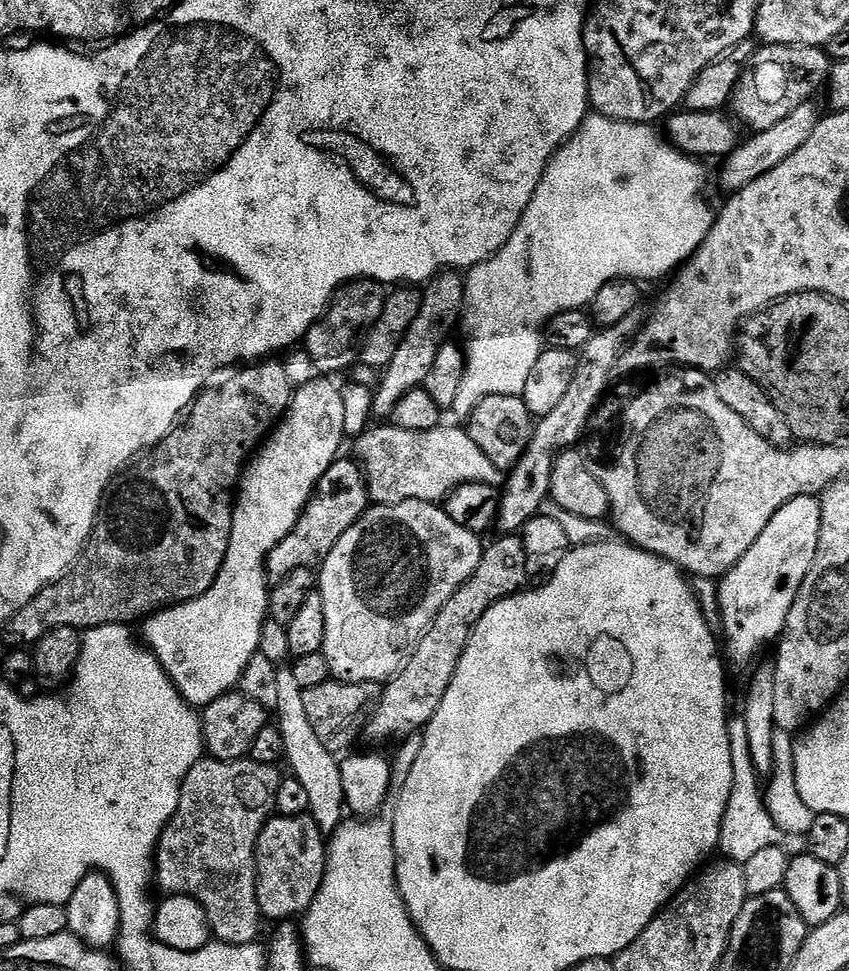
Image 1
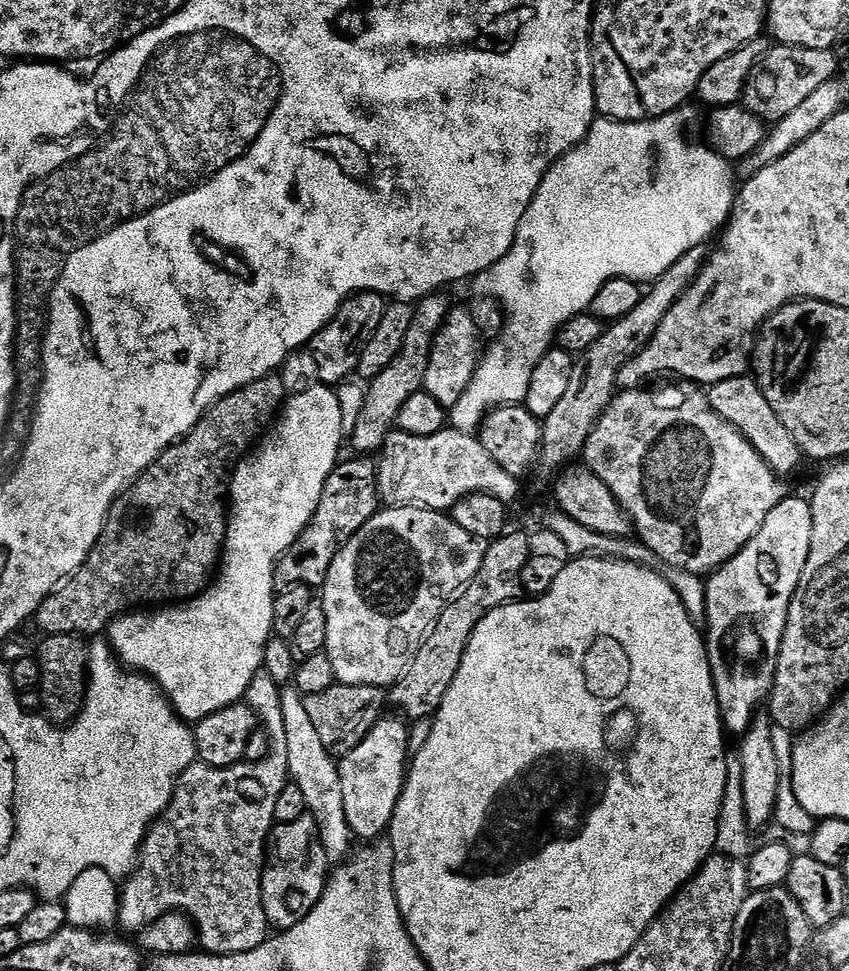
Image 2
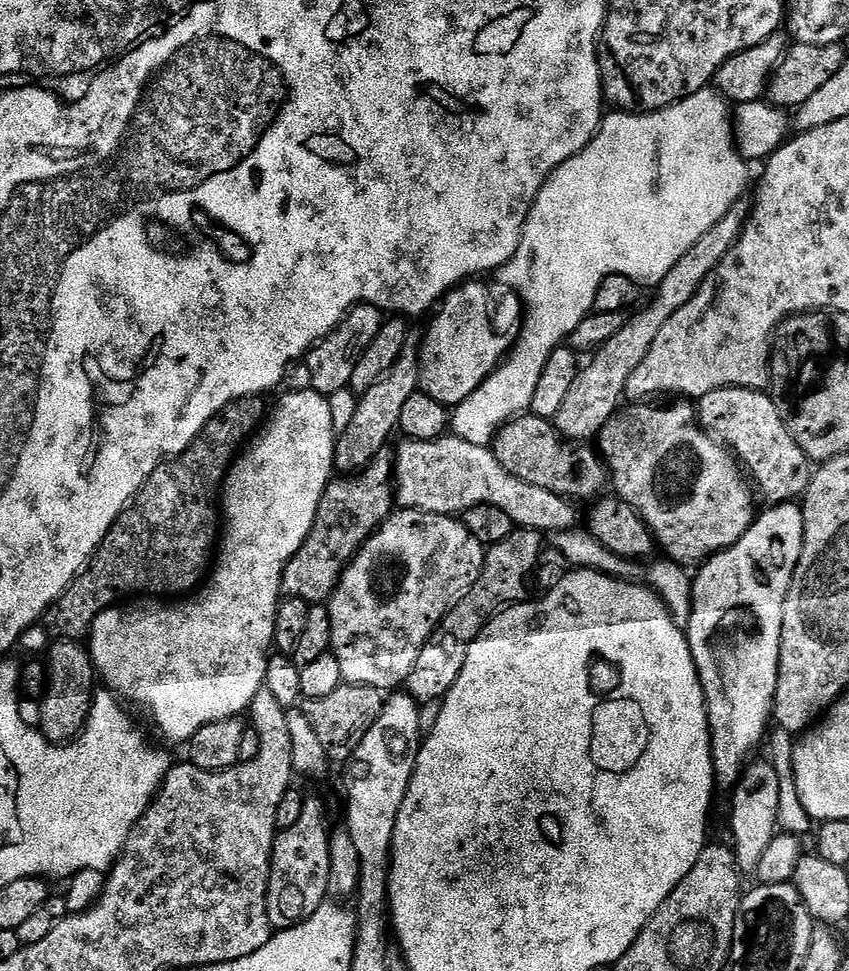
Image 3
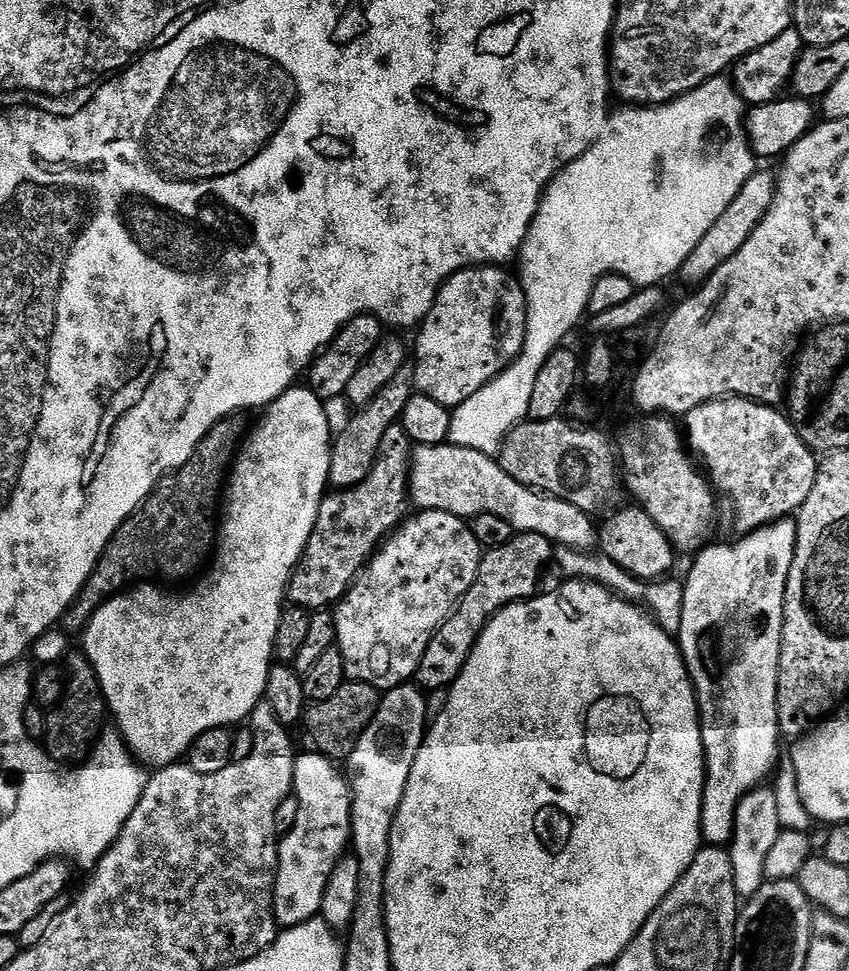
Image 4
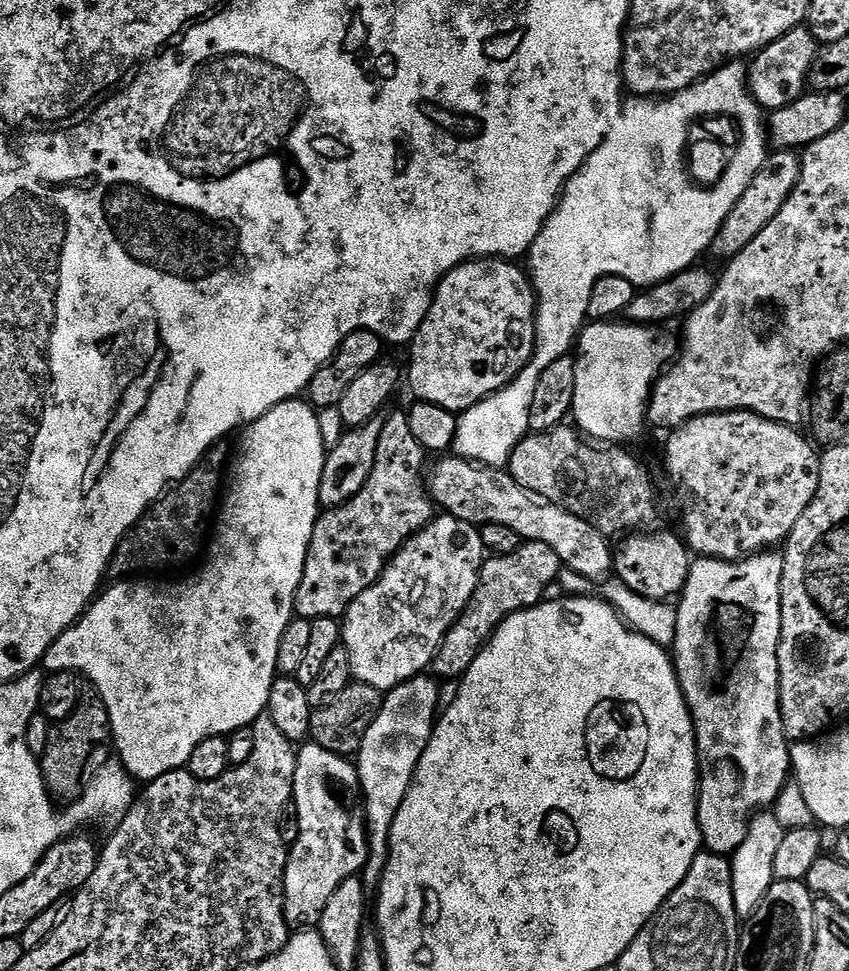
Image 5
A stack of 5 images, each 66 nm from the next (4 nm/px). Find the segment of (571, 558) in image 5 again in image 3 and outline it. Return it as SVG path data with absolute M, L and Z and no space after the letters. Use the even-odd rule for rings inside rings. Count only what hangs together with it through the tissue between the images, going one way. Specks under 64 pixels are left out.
M445 434L438 440L410 440L401 439L400 449L397 447L394 452L394 500L401 509L413 508L419 512L433 512L434 514L442 514L443 516L456 516L470 511L471 508L482 506L496 506L498 510L503 510L505 514L510 514L513 525L521 528L535 528L541 534L551 534L554 532L566 532L577 527L576 512L573 501L559 496L557 492L550 490L542 490L542 486L530 486L526 482L522 482L518 478L514 478L514 474L510 474L500 465L498 458L493 454L491 447L483 448L482 446L474 446L474 442L466 442L462 438L451 434Z

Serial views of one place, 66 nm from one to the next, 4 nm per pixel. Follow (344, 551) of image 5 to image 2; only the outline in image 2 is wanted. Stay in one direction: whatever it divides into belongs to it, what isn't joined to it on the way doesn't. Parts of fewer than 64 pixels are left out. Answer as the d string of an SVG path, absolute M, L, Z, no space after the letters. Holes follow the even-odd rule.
M345 459L337 463L330 478L326 478L322 498L310 522L276 563L277 585L307 584L313 590L319 589L323 585L324 575L330 570L334 558L340 552L340 545L345 544L354 534L358 534L358 530L362 530L362 526L370 522L373 514L380 511L382 501L380 488L376 485L376 460L352 459L356 460Z

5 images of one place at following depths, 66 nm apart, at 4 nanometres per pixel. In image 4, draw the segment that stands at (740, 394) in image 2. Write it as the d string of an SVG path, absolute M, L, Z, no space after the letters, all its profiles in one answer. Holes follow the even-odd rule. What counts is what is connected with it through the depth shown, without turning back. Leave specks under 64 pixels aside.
M726 396L722 400L694 406L694 410L683 417L682 428L686 433L687 447L699 457L702 464L704 459L703 467L713 489L722 497L723 503L724 500L728 503L732 511L732 524L738 533L756 532L767 524L789 519L799 513L806 498L810 498L810 490L814 490L816 481L817 453L808 448L806 442L802 442L798 430L779 407L741 396Z

